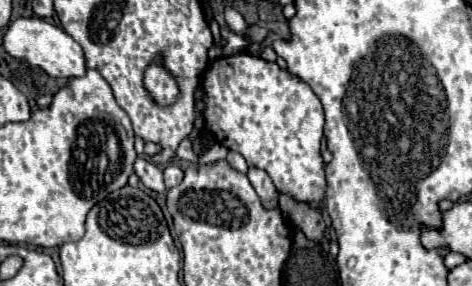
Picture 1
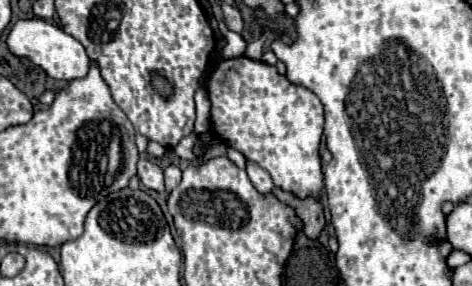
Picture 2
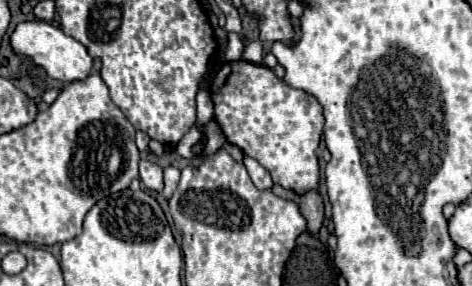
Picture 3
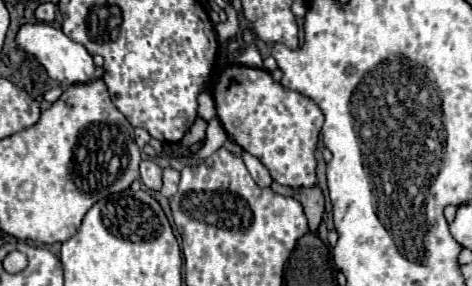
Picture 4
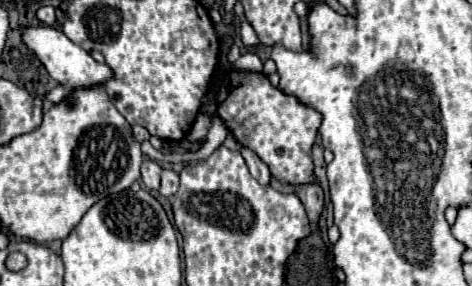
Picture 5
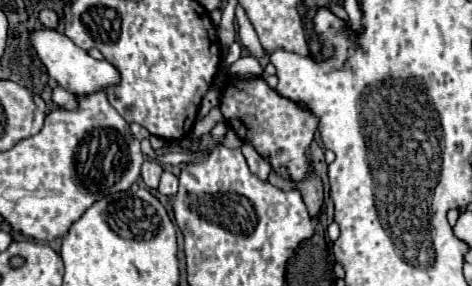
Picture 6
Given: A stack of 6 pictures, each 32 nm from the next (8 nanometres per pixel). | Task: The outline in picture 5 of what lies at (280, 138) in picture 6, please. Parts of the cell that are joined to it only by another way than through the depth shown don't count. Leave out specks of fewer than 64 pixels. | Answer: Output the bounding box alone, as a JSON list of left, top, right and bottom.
[216,70,322,186]

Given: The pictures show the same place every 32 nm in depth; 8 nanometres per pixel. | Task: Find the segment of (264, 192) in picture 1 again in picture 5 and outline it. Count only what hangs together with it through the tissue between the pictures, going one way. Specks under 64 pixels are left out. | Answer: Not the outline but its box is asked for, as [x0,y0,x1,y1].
[242,148,270,186]

